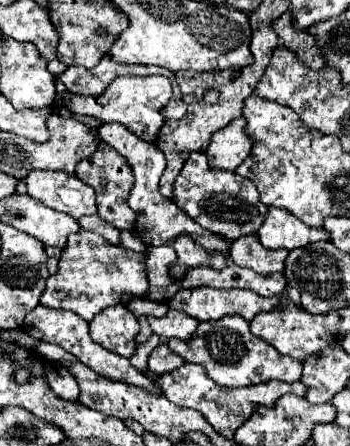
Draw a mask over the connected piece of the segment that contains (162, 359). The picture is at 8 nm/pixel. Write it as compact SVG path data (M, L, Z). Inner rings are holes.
M159 344L159 346L149 354L149 370L151 370L153 374L157 374L157 376L167 374L167 372L179 368L181 364L185 364L185 360L183 360L179 354L171 352L165 344Z

